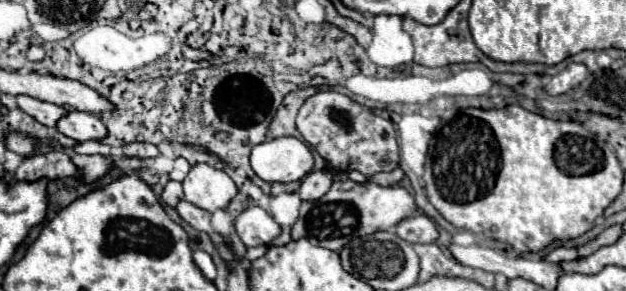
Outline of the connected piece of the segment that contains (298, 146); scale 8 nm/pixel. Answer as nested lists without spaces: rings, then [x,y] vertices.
[[[277,137],[255,145],[251,167],[269,183],[299,181],[313,169],[313,153],[297,137]]]

